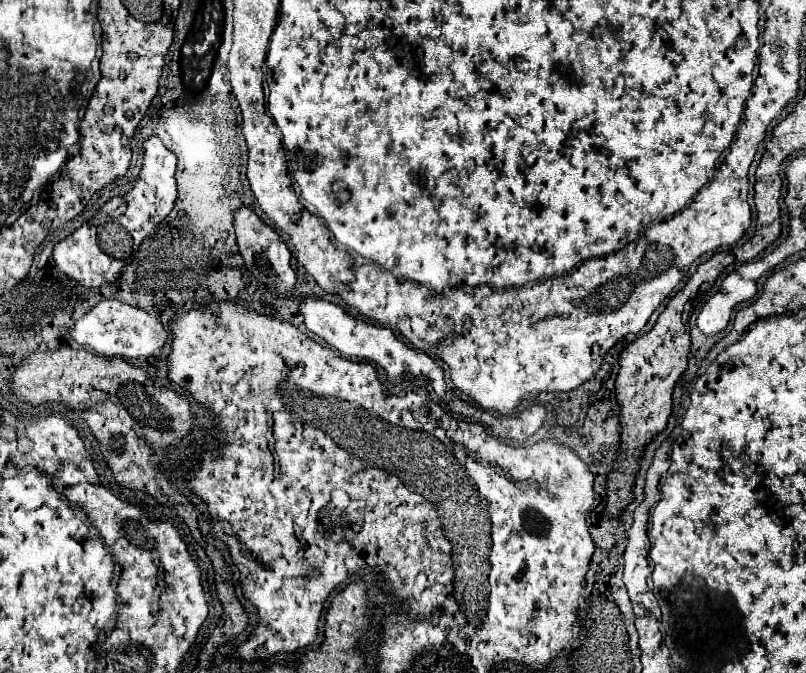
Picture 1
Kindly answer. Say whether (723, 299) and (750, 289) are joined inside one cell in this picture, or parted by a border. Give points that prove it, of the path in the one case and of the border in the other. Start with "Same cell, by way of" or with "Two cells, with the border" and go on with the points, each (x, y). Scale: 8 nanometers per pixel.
Same cell, by way of (736, 293)

